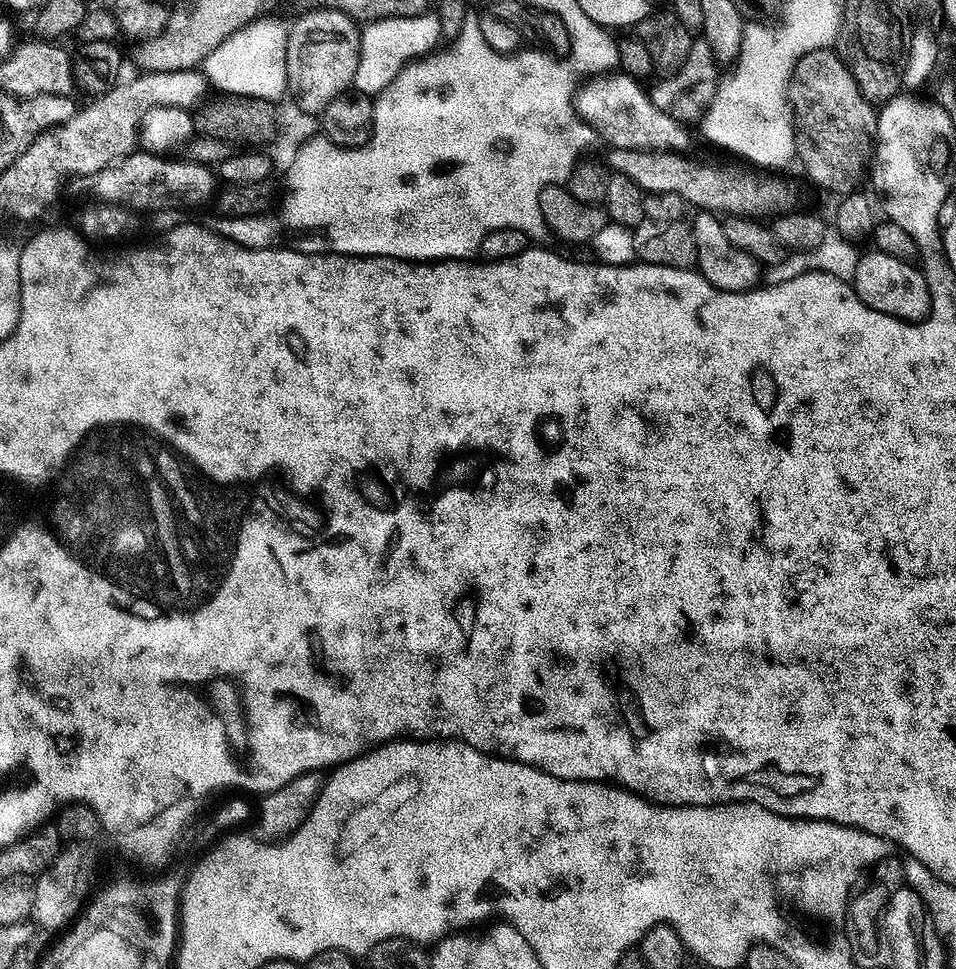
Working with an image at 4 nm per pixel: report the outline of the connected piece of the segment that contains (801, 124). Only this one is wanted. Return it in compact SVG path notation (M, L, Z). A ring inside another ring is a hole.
M820 48L796 66L788 84L792 125L796 128L796 160L804 172L828 192L852 194L870 172L876 151L877 109L864 96L835 51Z

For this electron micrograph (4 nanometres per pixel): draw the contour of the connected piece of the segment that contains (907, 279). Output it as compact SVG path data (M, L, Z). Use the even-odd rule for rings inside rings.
M869 250L859 257L857 269L854 270L850 283L855 288L858 298L862 298L862 302L866 302L869 309L873 308L882 314L893 316L895 320L919 322L929 319L930 293L921 269L915 263L890 258L890 254Z

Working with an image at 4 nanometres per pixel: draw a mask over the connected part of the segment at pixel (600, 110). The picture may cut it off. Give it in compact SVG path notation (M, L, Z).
M616 70L611 74L593 75L579 85L575 108L585 125L594 128L604 141L616 148L634 152L641 149L687 149L689 129L668 114L662 114L649 98L645 85L637 77Z

